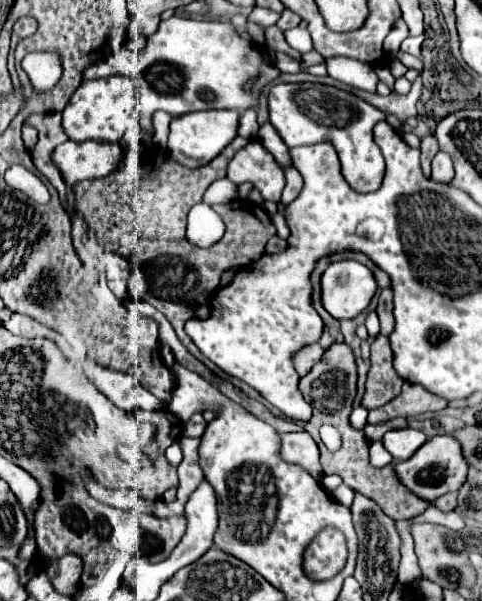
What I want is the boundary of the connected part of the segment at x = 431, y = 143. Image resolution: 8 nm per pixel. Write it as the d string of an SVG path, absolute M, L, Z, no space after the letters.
M427 135L421 141L421 169L423 169L425 177L431 177L431 159L435 157L437 151L439 151L437 149L437 139L433 135Z

